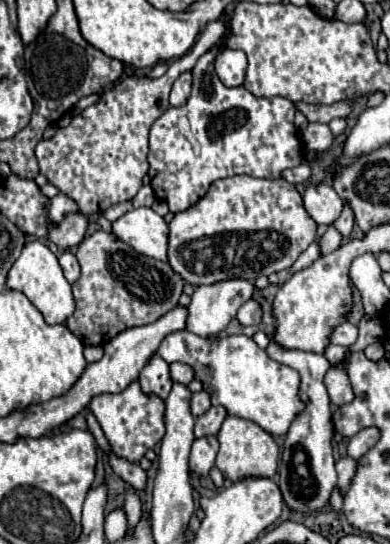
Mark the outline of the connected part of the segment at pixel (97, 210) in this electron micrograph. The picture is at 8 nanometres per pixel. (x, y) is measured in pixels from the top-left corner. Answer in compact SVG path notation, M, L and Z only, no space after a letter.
M214 21L206 25L198 43L180 57L158 79L128 77L114 89L102 93L102 99L80 115L48 141L40 141L36 147L40 173L48 177L52 185L78 203L82 213L90 213L90 221L102 215L110 205L130 201L142 187L142 179L148 173L148 131L152 123L170 107L168 95L172 83L184 73L191 71L206 49L218 43L224 35L224 23Z

